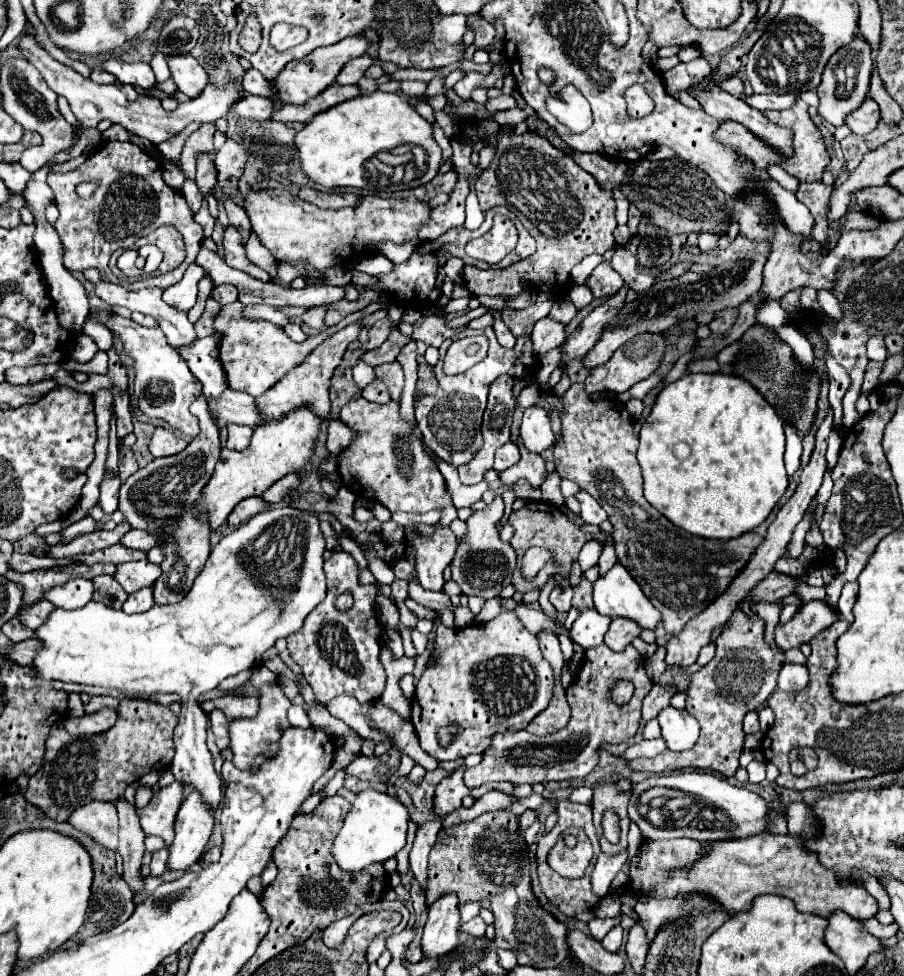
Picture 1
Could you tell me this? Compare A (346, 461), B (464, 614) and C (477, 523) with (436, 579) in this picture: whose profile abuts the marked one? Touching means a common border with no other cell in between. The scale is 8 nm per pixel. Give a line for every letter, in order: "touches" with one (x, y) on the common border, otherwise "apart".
A: touches (442, 525)
B: apart
C: touches (454, 552)

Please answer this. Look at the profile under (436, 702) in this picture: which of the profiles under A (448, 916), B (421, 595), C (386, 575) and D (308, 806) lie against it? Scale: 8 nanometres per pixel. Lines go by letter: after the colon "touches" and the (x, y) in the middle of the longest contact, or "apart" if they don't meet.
A: apart
B: touches (444, 624)
C: apart
D: apart

